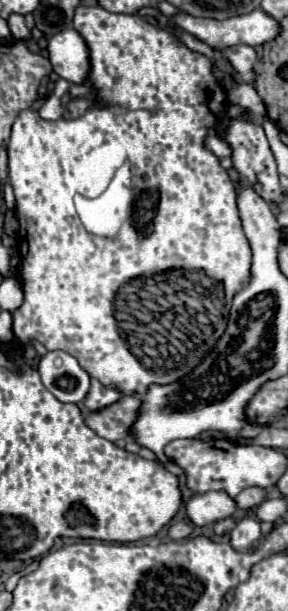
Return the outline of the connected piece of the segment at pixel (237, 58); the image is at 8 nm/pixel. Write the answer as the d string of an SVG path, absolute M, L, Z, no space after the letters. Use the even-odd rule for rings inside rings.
M235 45L229 47L223 57L227 57L231 61L231 65L237 71L237 79L253 83L255 73L253 73L253 63L255 63L255 49L249 45Z

